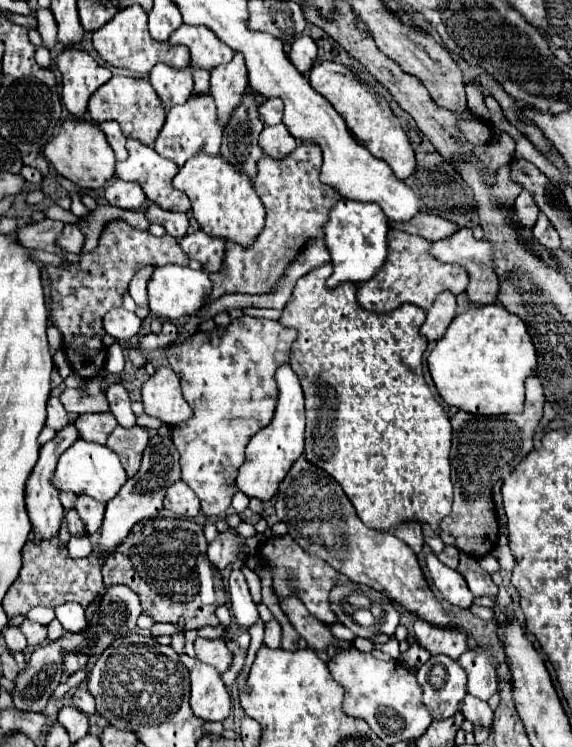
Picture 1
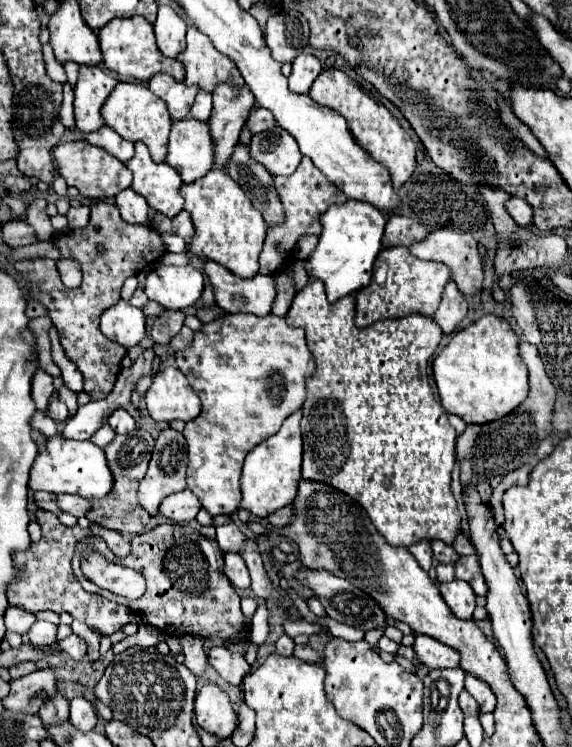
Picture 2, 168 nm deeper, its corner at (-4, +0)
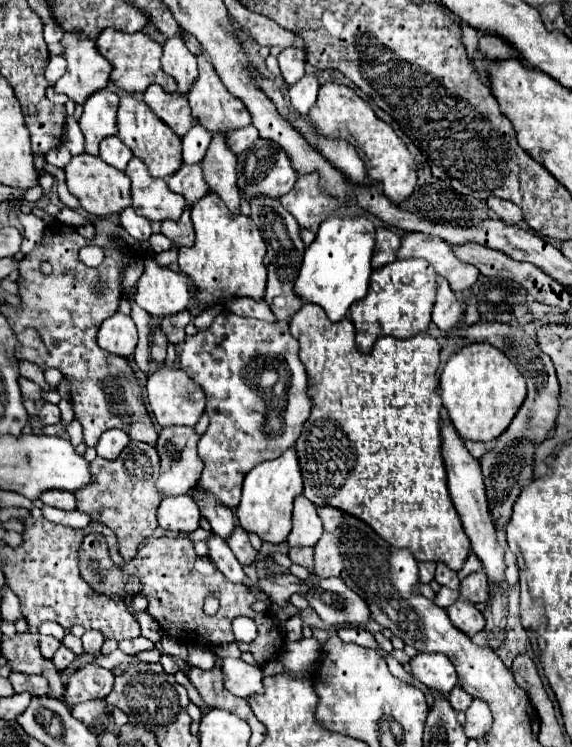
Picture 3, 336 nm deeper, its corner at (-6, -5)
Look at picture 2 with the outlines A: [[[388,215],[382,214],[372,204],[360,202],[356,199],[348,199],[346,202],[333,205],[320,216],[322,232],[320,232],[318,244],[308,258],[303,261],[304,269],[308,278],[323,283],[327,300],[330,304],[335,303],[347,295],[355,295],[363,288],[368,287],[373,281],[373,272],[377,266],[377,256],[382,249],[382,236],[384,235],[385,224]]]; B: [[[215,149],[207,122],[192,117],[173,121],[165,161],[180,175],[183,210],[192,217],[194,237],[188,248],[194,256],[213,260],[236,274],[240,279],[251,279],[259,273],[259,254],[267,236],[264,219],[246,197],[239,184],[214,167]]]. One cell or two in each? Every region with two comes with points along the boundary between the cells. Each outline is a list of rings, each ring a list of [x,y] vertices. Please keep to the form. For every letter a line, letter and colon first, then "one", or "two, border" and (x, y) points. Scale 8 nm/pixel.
A: one
B: two, border (213, 167), (201, 177), (183, 184)

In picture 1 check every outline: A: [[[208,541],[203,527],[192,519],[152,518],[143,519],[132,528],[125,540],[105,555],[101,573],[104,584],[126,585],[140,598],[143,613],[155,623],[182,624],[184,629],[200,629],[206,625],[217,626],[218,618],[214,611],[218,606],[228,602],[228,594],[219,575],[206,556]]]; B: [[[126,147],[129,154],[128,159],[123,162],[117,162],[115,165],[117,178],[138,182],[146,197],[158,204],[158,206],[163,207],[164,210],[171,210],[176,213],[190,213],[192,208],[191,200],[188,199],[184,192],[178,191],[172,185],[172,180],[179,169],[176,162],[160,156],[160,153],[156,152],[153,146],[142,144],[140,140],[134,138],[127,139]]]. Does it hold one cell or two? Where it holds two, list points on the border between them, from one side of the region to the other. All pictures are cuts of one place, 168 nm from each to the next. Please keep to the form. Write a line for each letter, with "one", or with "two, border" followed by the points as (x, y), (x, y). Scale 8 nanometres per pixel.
A: one
B: one

